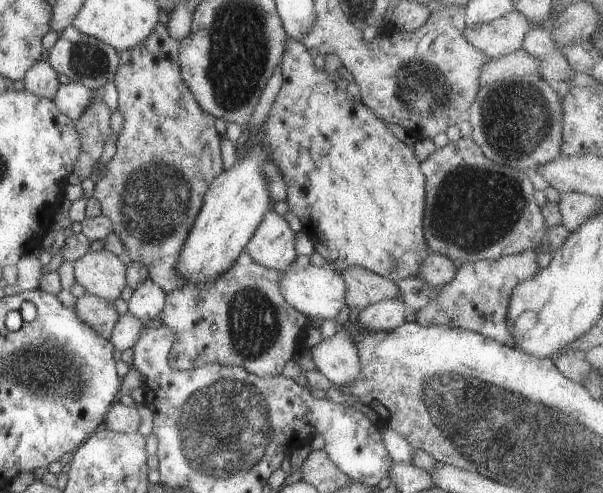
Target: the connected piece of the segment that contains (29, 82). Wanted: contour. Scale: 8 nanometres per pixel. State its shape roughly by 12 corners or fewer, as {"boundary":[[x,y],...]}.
{"boundary":[[47,61],[32,64],[22,76],[24,89],[52,100],[59,86]]}

